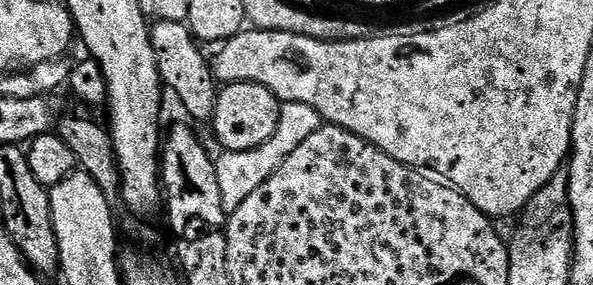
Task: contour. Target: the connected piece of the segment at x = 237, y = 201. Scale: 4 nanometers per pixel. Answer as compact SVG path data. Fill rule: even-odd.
M285 102L280 108L278 127L266 143L250 151L221 152L215 162L224 213L231 216L242 205L243 200L252 195L281 166L287 155L290 155L301 143L306 143L306 139L310 139L310 135L314 135L314 131L320 129L321 124L320 113L314 111L314 107L306 107L306 103Z

